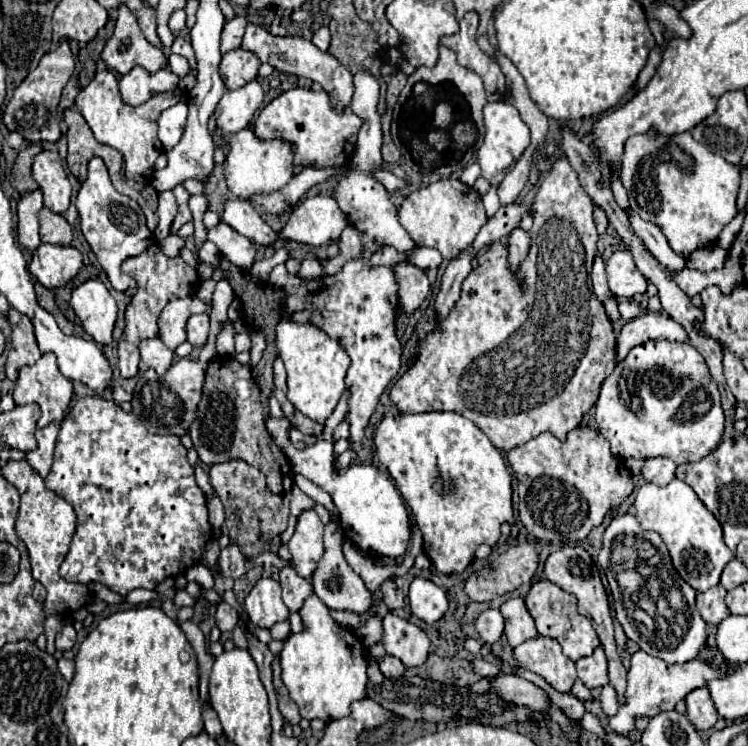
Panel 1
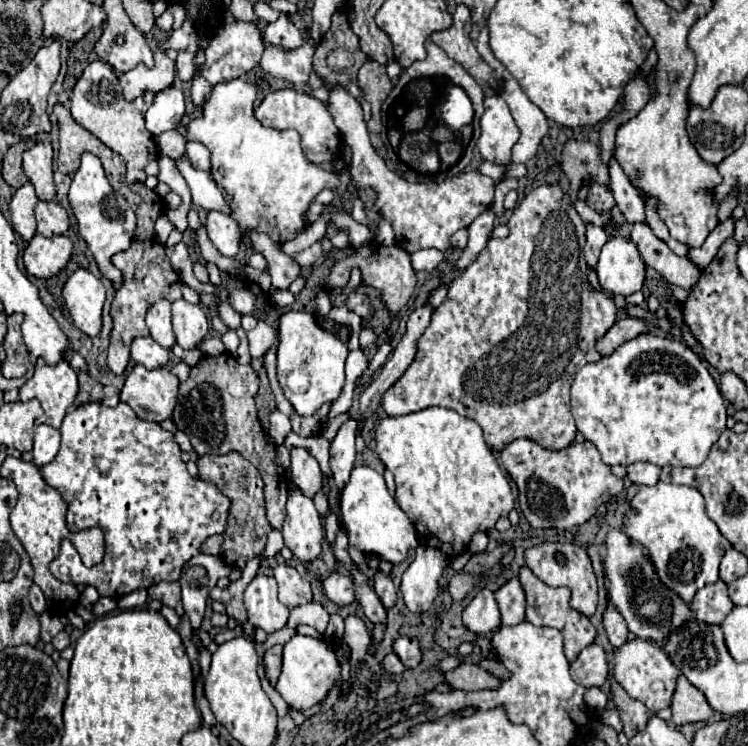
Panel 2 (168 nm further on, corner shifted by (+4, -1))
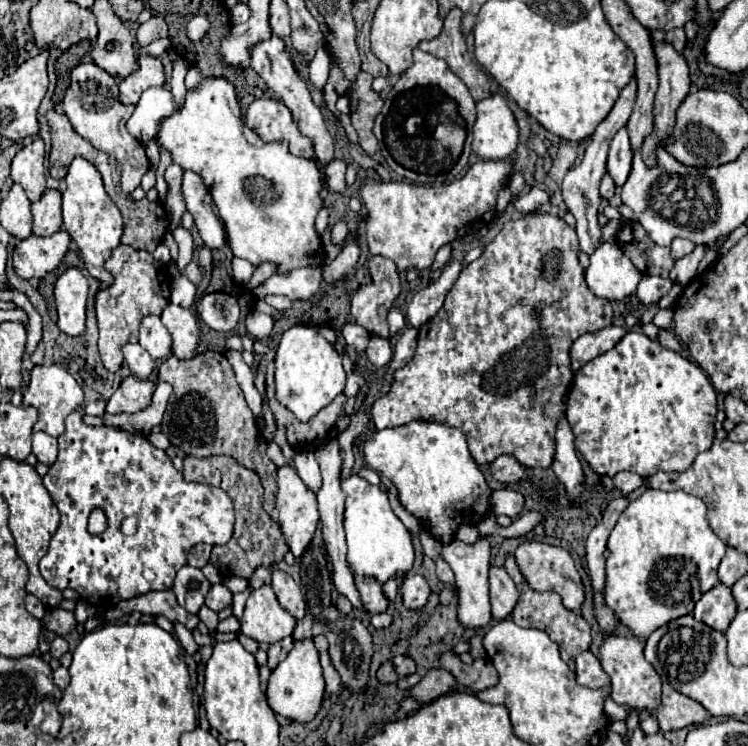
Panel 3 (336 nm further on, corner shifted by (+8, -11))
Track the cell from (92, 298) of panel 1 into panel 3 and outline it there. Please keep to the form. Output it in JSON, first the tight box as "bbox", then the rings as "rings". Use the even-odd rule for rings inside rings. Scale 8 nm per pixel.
{"bbox":[56,269,88,335],"rings":[[[66,269],[56,279],[56,311],[58,321],[56,325],[60,331],[68,335],[84,335],[84,321],[86,321],[86,297],[88,297],[88,281],[76,269]]]}

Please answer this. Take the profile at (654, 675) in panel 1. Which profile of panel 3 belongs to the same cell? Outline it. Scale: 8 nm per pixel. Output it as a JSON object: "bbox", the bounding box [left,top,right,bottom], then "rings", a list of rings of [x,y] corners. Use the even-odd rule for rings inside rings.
{"bbox":[600,635,662,711],"rings":[[[608,635],[600,647],[600,663],[604,667],[604,671],[610,675],[612,679],[612,693],[610,697],[620,703],[620,705],[628,705],[634,709],[650,709],[654,711],[660,705],[660,687],[662,681],[656,675],[656,671],[652,671],[652,665],[644,659],[644,651],[642,651],[642,643],[636,637],[618,637],[618,635]]]}

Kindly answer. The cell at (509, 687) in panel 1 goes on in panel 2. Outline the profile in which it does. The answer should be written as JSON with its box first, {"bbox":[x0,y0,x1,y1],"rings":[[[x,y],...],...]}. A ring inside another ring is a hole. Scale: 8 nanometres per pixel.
{"bbox":[446,663,500,691],"rings":[[[468,663],[460,665],[454,671],[448,671],[446,681],[454,689],[462,689],[462,691],[480,691],[480,689],[498,689],[500,687],[500,679],[496,675],[482,669],[480,665],[468,665]]]}

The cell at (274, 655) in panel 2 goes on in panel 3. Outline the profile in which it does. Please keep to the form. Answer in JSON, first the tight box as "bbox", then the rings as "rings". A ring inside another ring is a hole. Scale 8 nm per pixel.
{"bbox":[268,637,294,669],"rings":[[[286,637],[286,639],[278,641],[278,643],[272,643],[268,647],[268,667],[274,669],[280,661],[284,661],[286,655],[288,655],[288,651],[292,649],[292,645],[294,645],[294,639],[292,637]]]}

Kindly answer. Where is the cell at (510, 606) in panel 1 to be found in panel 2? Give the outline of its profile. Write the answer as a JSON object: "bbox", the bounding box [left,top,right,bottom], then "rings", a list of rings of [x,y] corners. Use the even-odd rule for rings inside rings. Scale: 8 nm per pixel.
{"bbox":[494,579,526,625],"rings":[[[518,579],[508,581],[494,595],[502,613],[502,625],[518,625],[520,621],[526,621],[526,615],[524,615],[526,599]]]}

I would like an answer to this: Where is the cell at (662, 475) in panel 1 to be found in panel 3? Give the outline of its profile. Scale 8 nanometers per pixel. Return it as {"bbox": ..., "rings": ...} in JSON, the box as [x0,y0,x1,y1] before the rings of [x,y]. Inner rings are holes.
{"bbox":[614,471,642,495],"rings":[[[620,471],[616,477],[614,477],[614,485],[624,493],[624,495],[628,495],[628,493],[632,493],[634,489],[638,489],[640,485],[642,485],[642,477],[640,475],[636,475],[636,473],[632,473],[632,471]]]}

